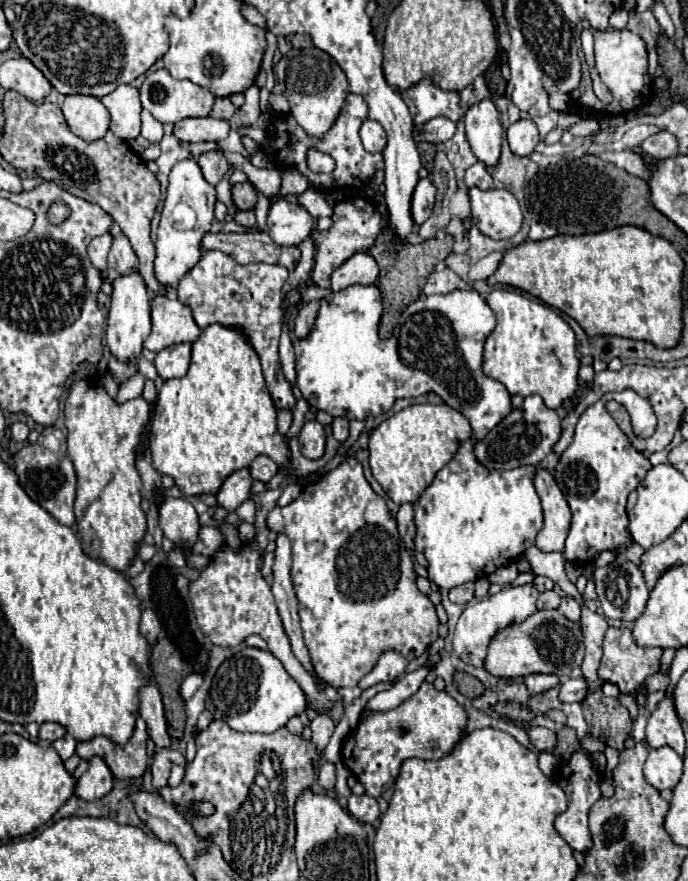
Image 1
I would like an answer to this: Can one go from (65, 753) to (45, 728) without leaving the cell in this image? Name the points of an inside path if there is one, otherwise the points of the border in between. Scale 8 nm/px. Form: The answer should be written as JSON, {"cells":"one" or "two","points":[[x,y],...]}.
{"cells":"two","points":[[52,744],[54,743],[54,741],[62,739],[63,736],[66,736],[67,732]]}

